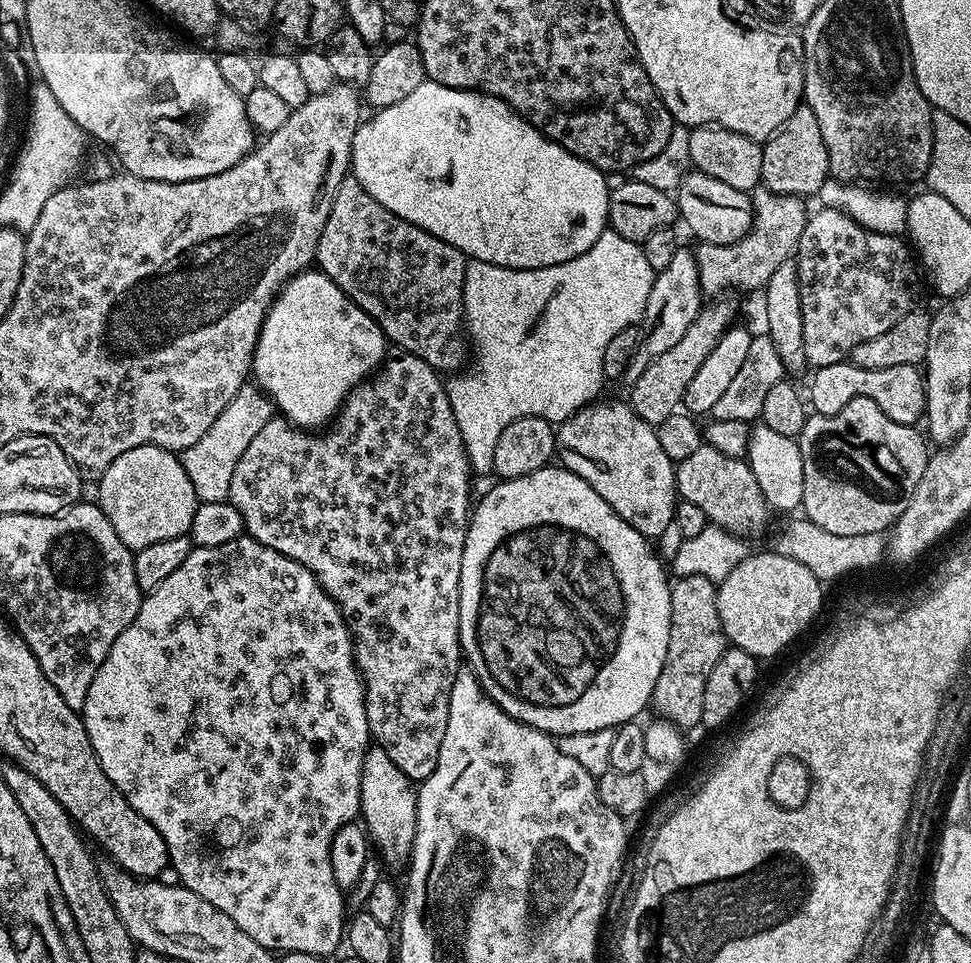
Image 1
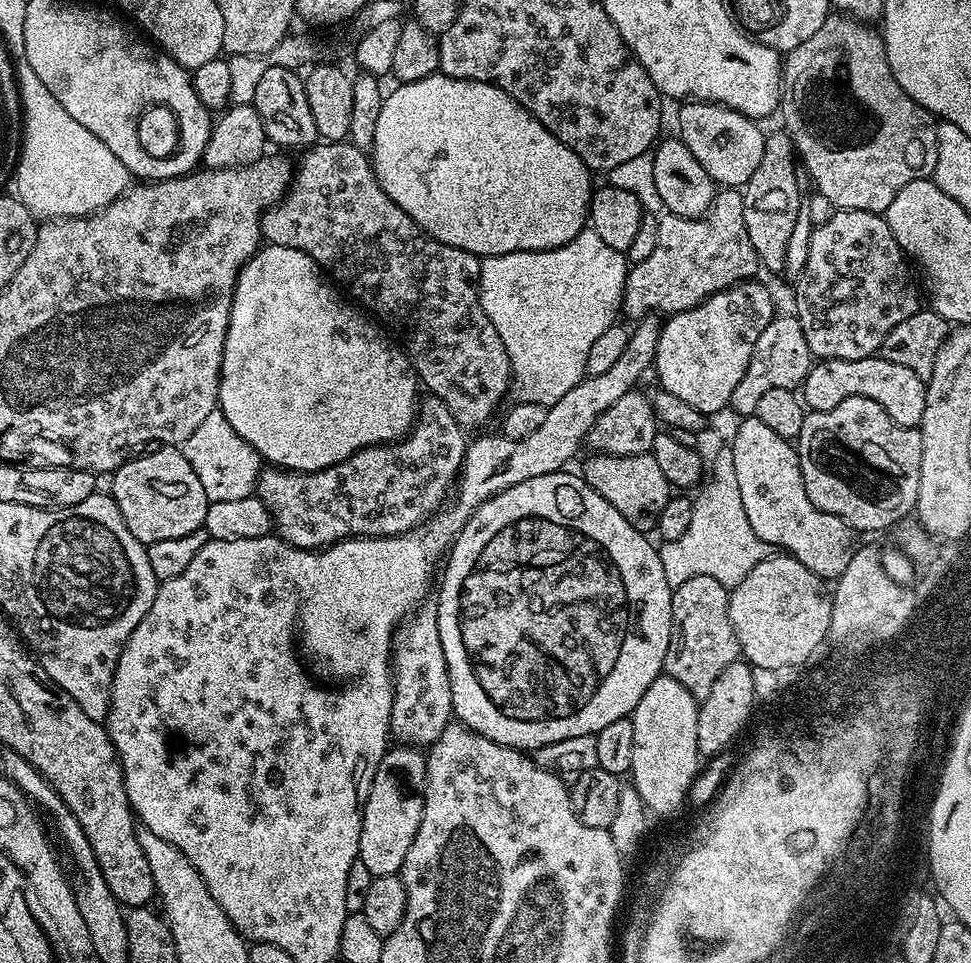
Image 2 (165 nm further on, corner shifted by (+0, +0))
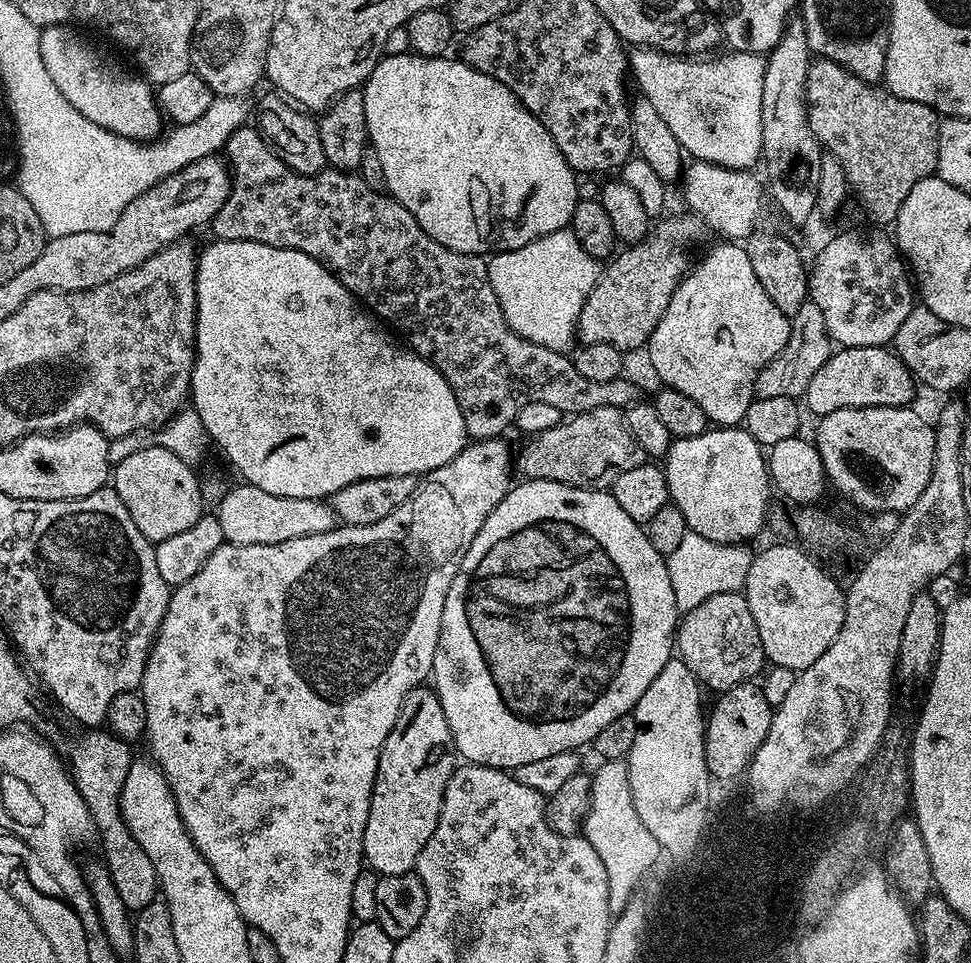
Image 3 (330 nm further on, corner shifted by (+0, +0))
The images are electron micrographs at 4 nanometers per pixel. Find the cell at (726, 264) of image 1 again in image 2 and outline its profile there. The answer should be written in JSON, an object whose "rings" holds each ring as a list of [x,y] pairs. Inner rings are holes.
{"rings":[[[721,187],[712,206],[703,216],[687,220],[685,216],[664,214],[659,217],[658,242],[651,251],[650,258],[631,265],[628,269],[624,287],[623,315],[643,318],[649,314],[675,314],[698,306],[716,292],[732,288],[736,284],[751,281],[762,265],[754,246],[750,246],[750,234],[746,234],[744,225],[744,202],[740,188]]]}

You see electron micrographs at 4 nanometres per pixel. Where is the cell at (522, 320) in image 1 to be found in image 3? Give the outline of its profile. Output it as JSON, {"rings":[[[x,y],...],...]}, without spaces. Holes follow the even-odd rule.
{"rings":[[[568,228],[546,234],[541,240],[531,240],[526,246],[518,246],[518,250],[495,253],[495,255],[488,260],[490,286],[494,286],[494,294],[498,294],[498,302],[502,306],[502,314],[506,314],[506,322],[523,340],[529,340],[538,346],[546,346],[547,348],[554,348],[557,350],[567,349],[567,344],[570,343],[571,340],[574,340],[574,337],[577,335],[579,312],[582,310],[583,304],[587,300],[587,296],[594,290],[596,281],[600,278],[601,271],[602,268],[598,261],[596,261],[593,256],[586,254],[586,250],[582,250],[578,238]]]}

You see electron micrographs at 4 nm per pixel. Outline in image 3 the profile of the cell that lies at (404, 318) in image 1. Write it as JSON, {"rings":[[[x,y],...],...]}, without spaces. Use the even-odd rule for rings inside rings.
{"rings":[[[251,126],[234,130],[234,134],[230,134],[228,143],[224,145],[222,152],[230,169],[232,189],[224,205],[218,210],[215,218],[210,221],[210,229],[212,228],[213,232],[211,235],[221,240],[249,240],[250,242],[262,242],[266,246],[302,250],[302,254],[310,254],[310,258],[314,258],[326,270],[333,272],[338,278],[338,282],[342,282],[342,286],[346,286],[351,290],[353,296],[360,301],[361,305],[367,306],[381,321],[391,325],[406,341],[407,347],[411,348],[413,352],[417,352],[423,360],[430,361],[442,374],[442,378],[446,378],[450,390],[457,392],[460,397],[462,427],[472,435],[469,437],[473,441],[494,440],[503,437],[505,435],[503,432],[515,425],[518,410],[522,410],[522,406],[526,406],[530,402],[547,402],[549,406],[558,406],[561,414],[575,414],[598,410],[602,406],[623,410],[628,405],[641,399],[642,392],[640,392],[639,386],[631,384],[628,378],[621,378],[614,382],[590,382],[590,378],[582,378],[582,374],[578,374],[575,363],[569,357],[567,360],[563,351],[538,346],[534,342],[523,340],[506,322],[506,314],[502,314],[498,294],[494,294],[494,286],[490,286],[488,260],[484,256],[471,256],[465,252],[455,252],[446,246],[442,246],[442,242],[434,242],[434,238],[430,238],[430,234],[426,234],[426,230],[422,230],[422,226],[418,226],[418,222],[414,218],[414,214],[410,214],[410,210],[406,210],[399,202],[393,200],[391,195],[376,192],[370,186],[366,186],[366,182],[359,174],[349,174],[339,170],[325,170],[319,172],[316,176],[299,176],[293,168],[284,165],[283,160],[276,155],[268,141],[260,135],[255,127],[251,128]]]}

